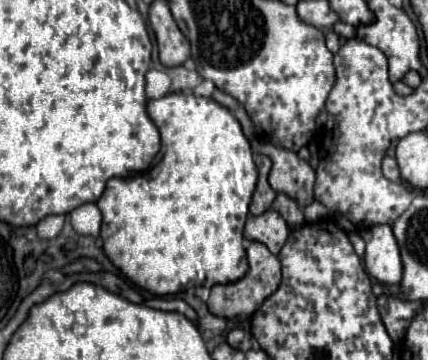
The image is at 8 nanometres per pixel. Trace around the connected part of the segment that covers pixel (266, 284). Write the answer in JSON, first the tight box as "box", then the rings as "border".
{"box":[207,241,281,321],"border":[[[253,241],[246,250],[249,271],[243,279],[231,283],[231,285],[215,285],[211,289],[211,297],[207,299],[207,307],[213,315],[225,317],[225,319],[237,319],[243,321],[253,315],[253,311],[271,295],[277,291],[281,283],[281,263],[279,259],[263,245]]]}

